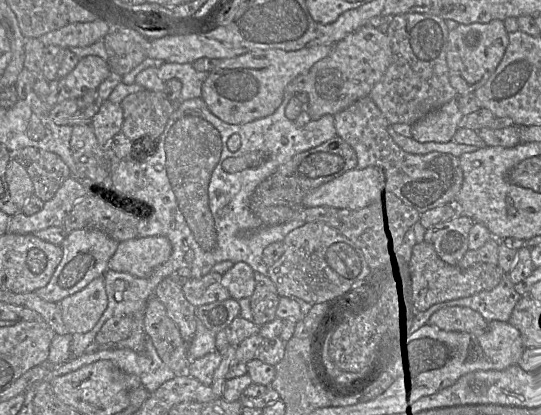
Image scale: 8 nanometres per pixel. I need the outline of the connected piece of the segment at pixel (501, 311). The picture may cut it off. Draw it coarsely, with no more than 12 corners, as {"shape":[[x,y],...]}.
{"shape":[[508,274],[495,288],[444,302],[508,322],[522,294]]}

